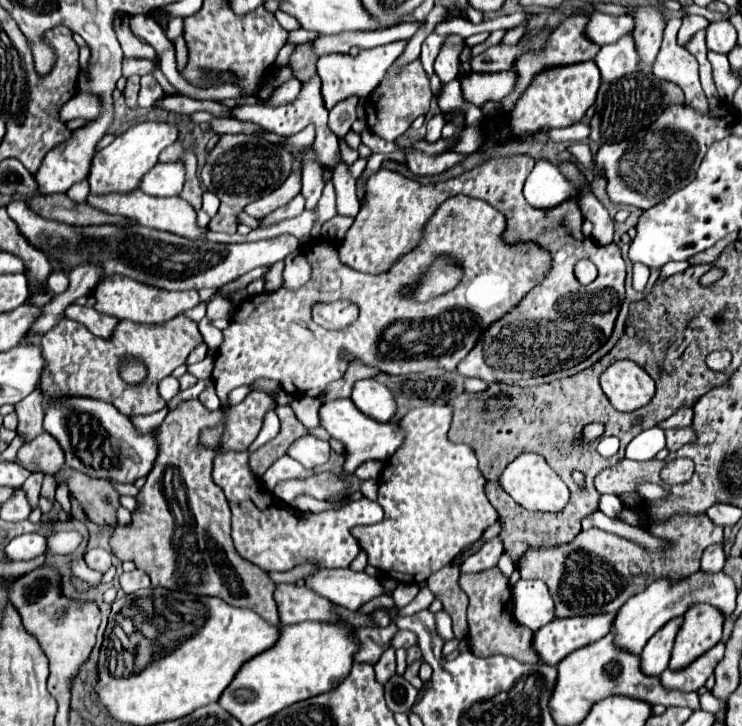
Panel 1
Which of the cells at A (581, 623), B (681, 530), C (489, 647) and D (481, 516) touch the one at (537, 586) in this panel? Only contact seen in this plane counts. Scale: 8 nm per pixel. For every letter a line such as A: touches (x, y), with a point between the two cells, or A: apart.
A: touches (543, 625)
B: touches (547, 589)
C: touches (512, 613)
D: apart

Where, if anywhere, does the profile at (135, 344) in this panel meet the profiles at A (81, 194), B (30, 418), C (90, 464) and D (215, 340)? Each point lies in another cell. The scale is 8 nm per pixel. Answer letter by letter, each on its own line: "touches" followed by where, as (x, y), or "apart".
A: apart
B: touches (41, 391)
C: touches (92, 396)
D: touches (200, 332)

